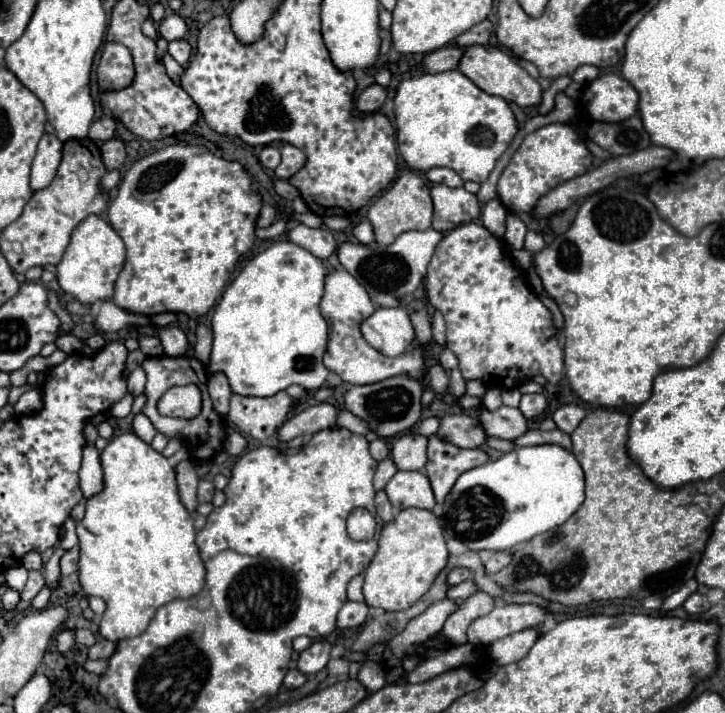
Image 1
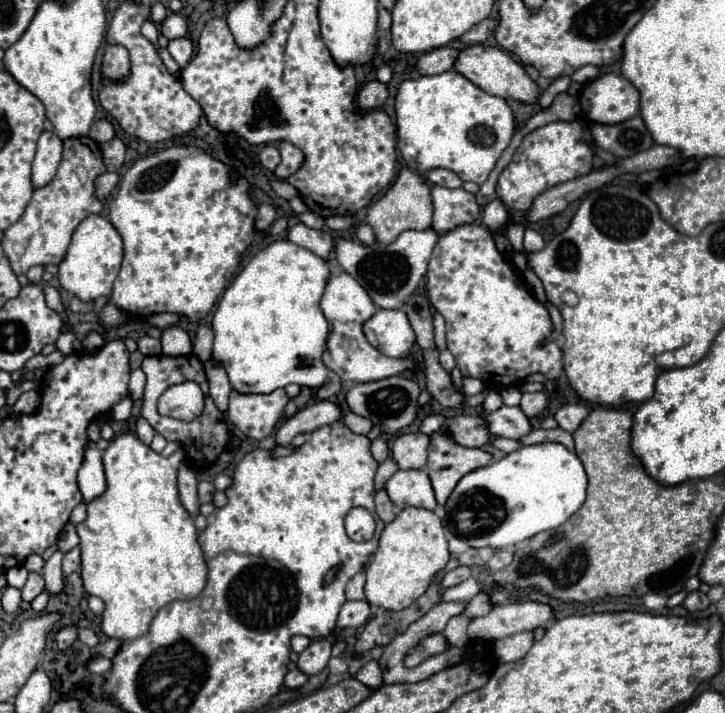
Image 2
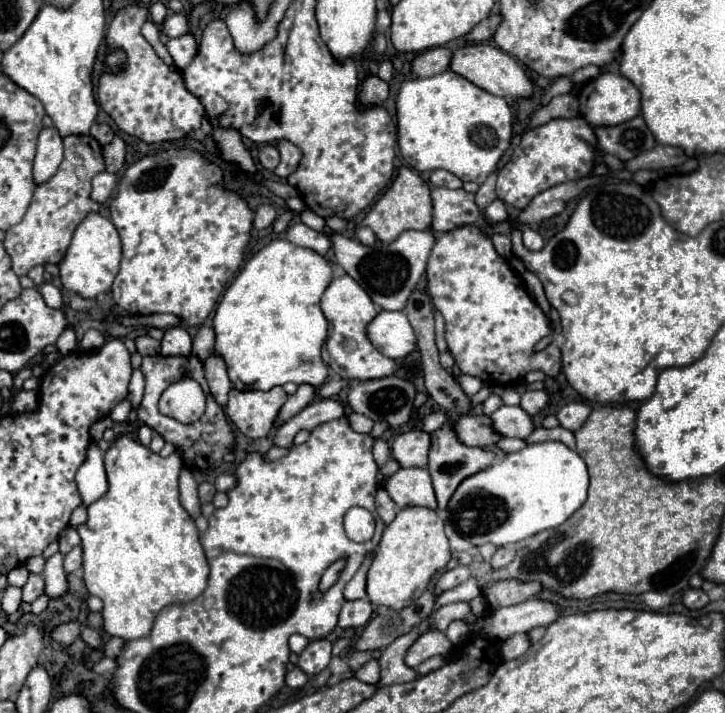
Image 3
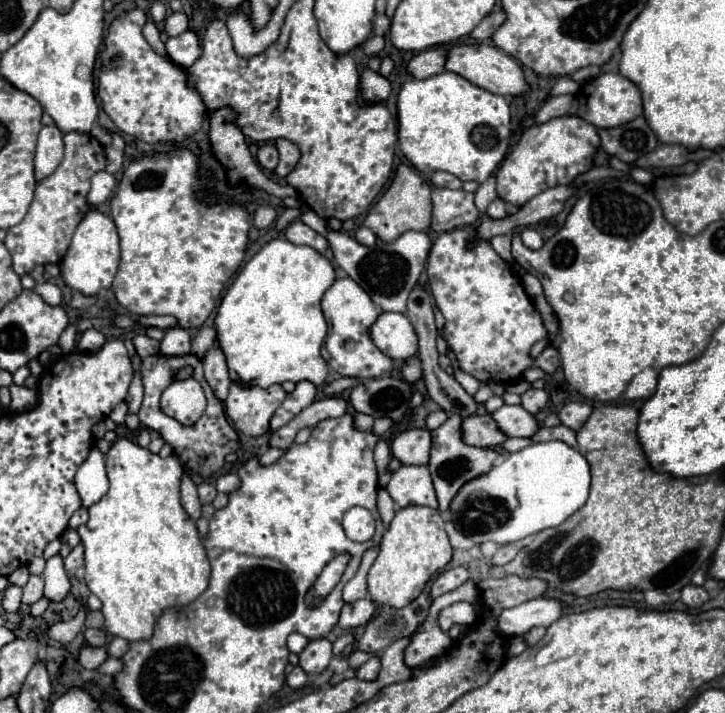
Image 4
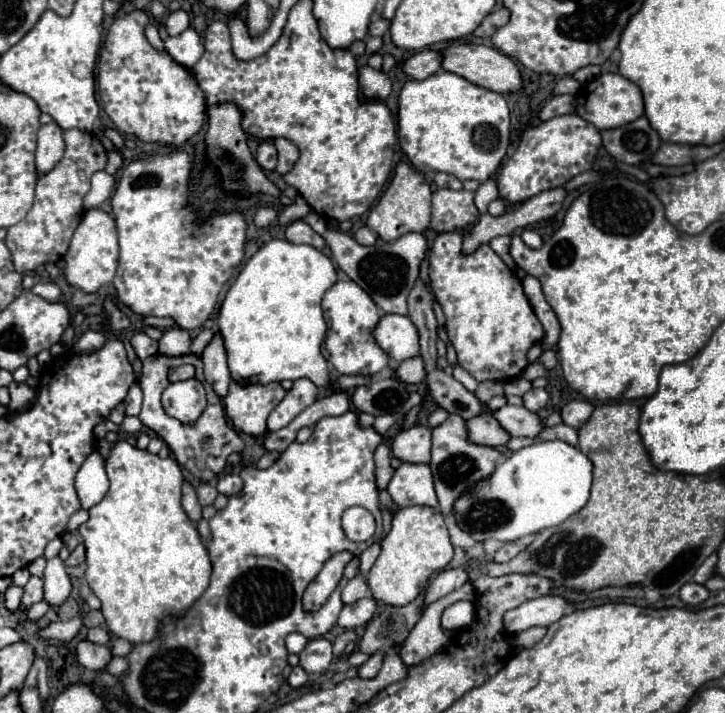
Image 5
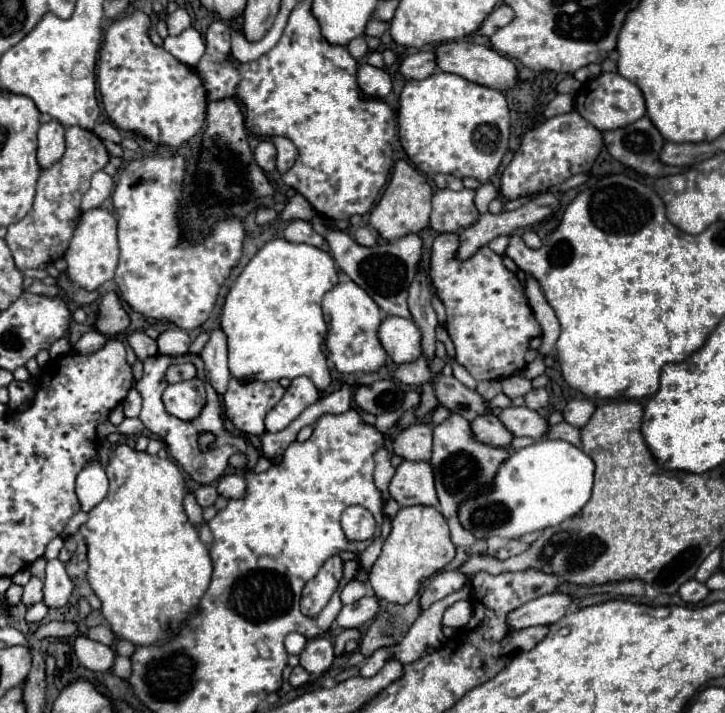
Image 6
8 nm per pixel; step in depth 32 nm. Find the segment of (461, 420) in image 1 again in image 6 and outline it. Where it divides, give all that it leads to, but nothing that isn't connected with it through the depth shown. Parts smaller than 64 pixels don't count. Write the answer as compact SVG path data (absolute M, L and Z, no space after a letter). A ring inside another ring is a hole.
M492 412L474 418L472 420L472 432L480 442L490 444L490 446L500 446L500 448L510 446L510 442L514 440L514 434Z

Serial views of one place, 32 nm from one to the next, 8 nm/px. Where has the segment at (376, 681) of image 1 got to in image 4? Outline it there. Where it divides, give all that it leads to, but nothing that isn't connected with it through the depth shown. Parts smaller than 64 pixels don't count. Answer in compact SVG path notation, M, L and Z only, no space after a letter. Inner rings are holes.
M372 656L364 666L358 668L356 676L360 680L374 680L378 676L378 672L380 672L380 656Z

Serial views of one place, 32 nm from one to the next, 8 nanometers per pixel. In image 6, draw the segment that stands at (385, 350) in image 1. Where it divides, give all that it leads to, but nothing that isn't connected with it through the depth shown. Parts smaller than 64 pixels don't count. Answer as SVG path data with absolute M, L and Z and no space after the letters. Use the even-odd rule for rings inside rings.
M388 316L378 330L378 338L386 354L400 366L410 364L422 356L420 328L412 320Z

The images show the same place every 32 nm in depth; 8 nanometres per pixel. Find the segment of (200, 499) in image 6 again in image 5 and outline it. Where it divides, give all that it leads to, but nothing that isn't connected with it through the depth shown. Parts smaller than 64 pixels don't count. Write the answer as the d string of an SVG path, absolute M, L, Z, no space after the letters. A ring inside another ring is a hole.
M200 484L200 486L196 488L196 494L198 494L198 502L200 502L202 506L214 504L214 500L216 500L216 496L218 496L218 492L216 492L216 488L214 488L212 484Z

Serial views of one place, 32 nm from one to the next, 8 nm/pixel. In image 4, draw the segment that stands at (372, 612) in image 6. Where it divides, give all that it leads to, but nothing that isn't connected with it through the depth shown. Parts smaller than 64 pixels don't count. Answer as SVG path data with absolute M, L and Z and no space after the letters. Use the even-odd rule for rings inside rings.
M362 598L362 600L356 600L352 604L344 604L344 608L340 612L338 626L342 626L344 630L364 626L364 624L370 622L374 610L376 610L376 606L370 598Z

